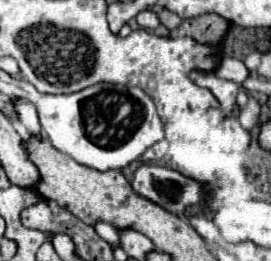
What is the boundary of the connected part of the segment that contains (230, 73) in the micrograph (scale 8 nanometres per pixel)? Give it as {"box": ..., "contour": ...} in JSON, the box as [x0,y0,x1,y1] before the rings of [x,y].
{"box":[214,58,248,84],"contour":[[[222,58],[222,64],[218,64],[218,72],[214,72],[222,80],[230,80],[236,84],[242,84],[248,78],[246,66],[236,58]]]}

